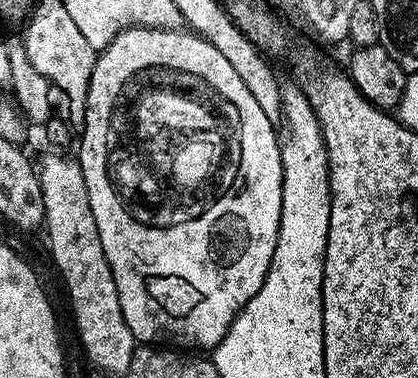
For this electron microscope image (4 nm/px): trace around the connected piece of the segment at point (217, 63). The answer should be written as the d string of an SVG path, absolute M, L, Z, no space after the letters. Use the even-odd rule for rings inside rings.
M126 28L97 53L92 78L88 82L84 126L80 130L82 141L78 144L76 159L84 174L84 186L88 186L88 206L92 206L92 218L96 218L100 246L104 246L108 266L114 275L120 310L135 341L146 346L181 346L186 350L197 349L194 347L199 344L206 350L212 350L221 342L224 334L228 334L243 306L258 293L260 286L264 286L264 278L276 250L282 205L282 145L279 133L274 133L274 128L275 121L270 120L264 110L260 110L256 98L252 98L248 86L244 86L240 74L236 74L236 69L228 63L224 54L220 54L212 42L196 32L176 28ZM146 64L174 64L174 68L190 68L190 72L198 72L198 76L203 76L206 84L214 84L218 92L226 92L226 96L238 104L238 112L242 112L242 178L237 190L208 203L199 220L181 223L171 231L147 230L131 219L126 220L126 212L118 208L118 200L114 200L114 192L110 192L106 176L102 176L110 100L114 100L118 84L122 84L122 80L130 76L134 68L142 68Z

